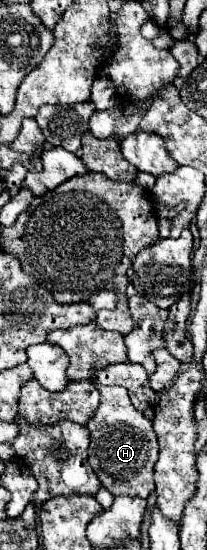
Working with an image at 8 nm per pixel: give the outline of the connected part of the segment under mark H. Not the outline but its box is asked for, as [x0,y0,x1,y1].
[87,386,159,498]

